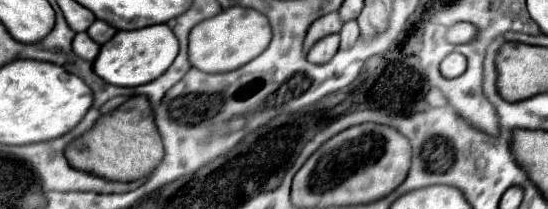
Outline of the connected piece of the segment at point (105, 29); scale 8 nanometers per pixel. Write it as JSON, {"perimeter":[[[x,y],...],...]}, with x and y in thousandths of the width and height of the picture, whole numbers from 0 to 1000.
{"perimeter":[[[175,96],[175,105],[164,124],[161,163],[164,163],[164,182],[168,182],[172,201],[190,211],[190,201],[197,201],[197,191],[212,163],[212,134],[204,134],[201,115],[193,115],[193,105],[186,105],[186,96]]]}

